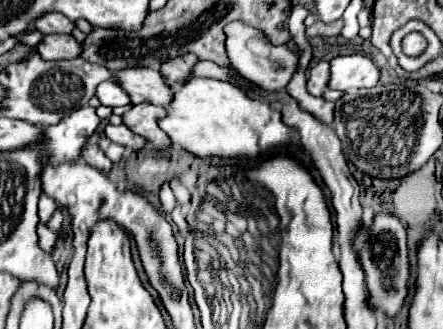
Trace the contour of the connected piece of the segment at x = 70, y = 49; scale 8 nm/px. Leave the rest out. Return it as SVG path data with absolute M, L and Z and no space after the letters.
M46 34L36 46L40 58L44 60L70 60L80 52L80 42L70 34Z

